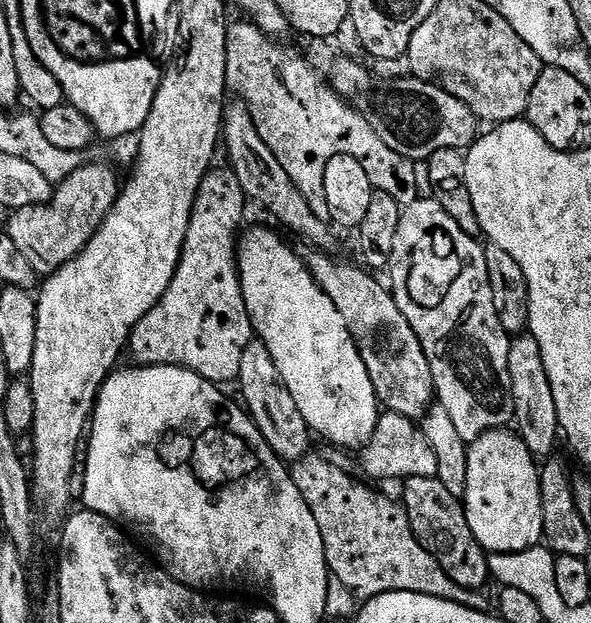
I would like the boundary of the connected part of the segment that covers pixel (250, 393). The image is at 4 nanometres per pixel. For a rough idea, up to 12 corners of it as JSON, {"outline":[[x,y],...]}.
{"outline":[[263,347],[240,363],[246,411],[284,462],[303,460],[310,429]]}

